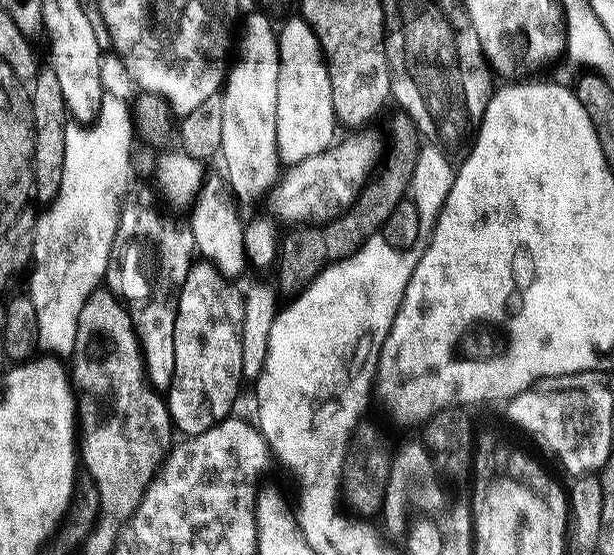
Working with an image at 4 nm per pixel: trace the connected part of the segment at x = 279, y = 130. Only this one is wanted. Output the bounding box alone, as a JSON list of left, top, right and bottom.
[276,16,338,167]

